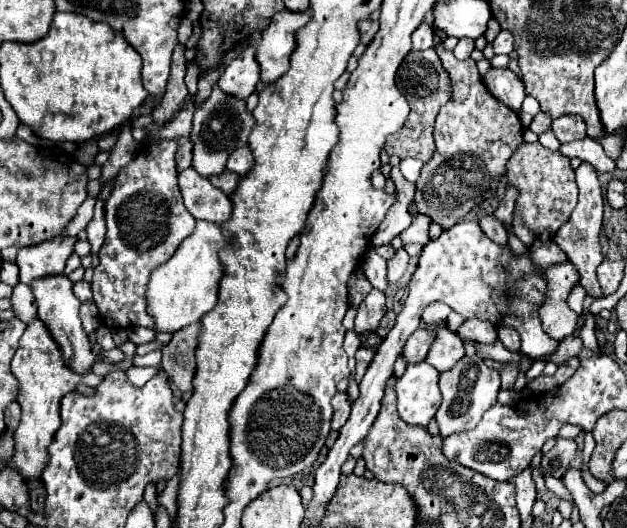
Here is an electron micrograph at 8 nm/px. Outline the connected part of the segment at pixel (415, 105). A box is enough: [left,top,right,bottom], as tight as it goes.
[385,49,449,161]

